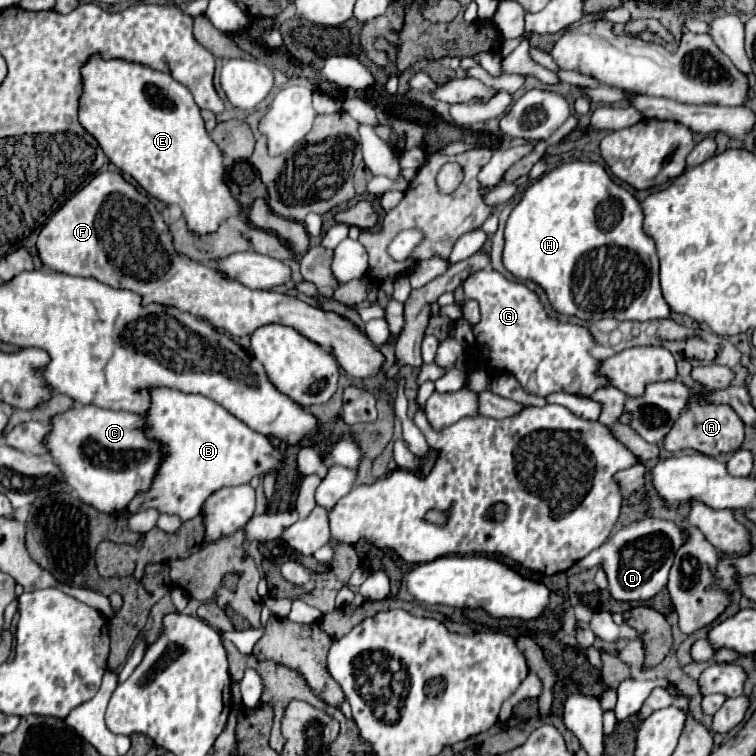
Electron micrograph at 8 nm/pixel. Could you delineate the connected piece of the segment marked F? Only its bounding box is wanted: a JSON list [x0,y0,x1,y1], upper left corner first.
[37,170,385,378]

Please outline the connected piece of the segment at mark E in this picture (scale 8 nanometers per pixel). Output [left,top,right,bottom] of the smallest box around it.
[79,54,241,234]

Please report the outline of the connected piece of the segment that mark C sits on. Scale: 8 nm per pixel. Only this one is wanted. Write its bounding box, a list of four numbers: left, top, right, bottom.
[47,404,161,514]

